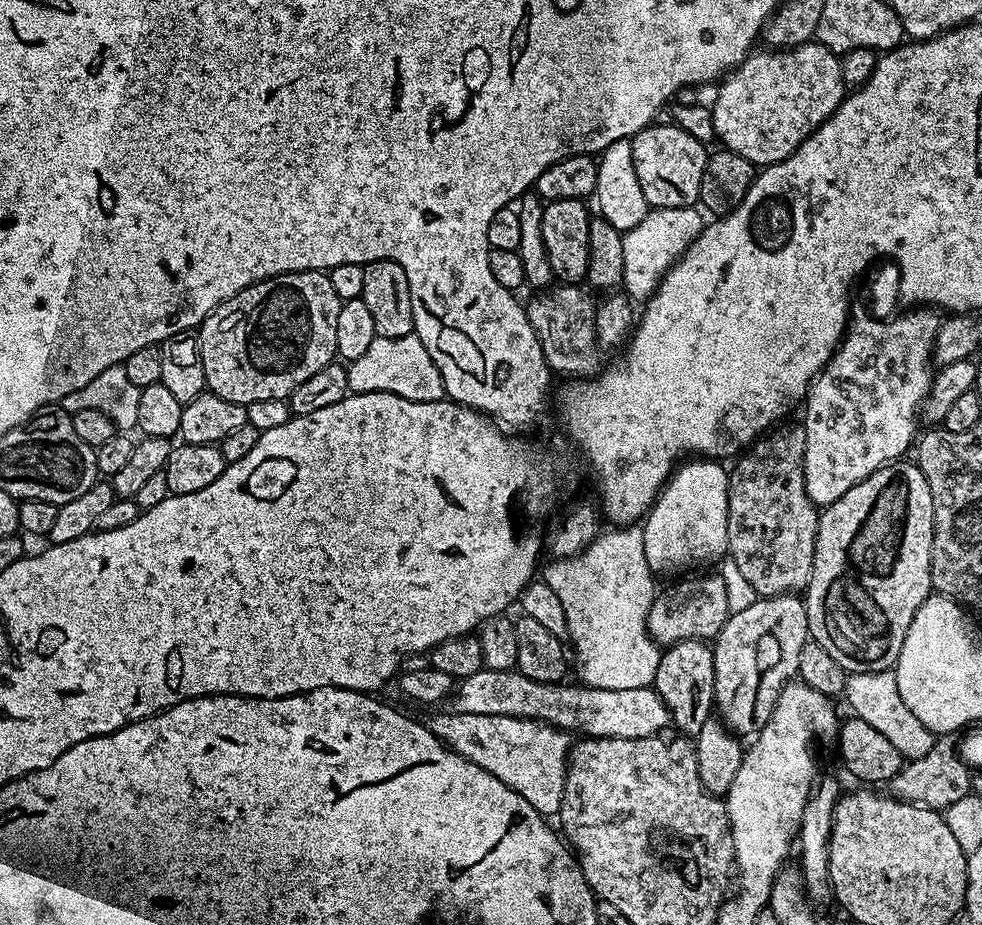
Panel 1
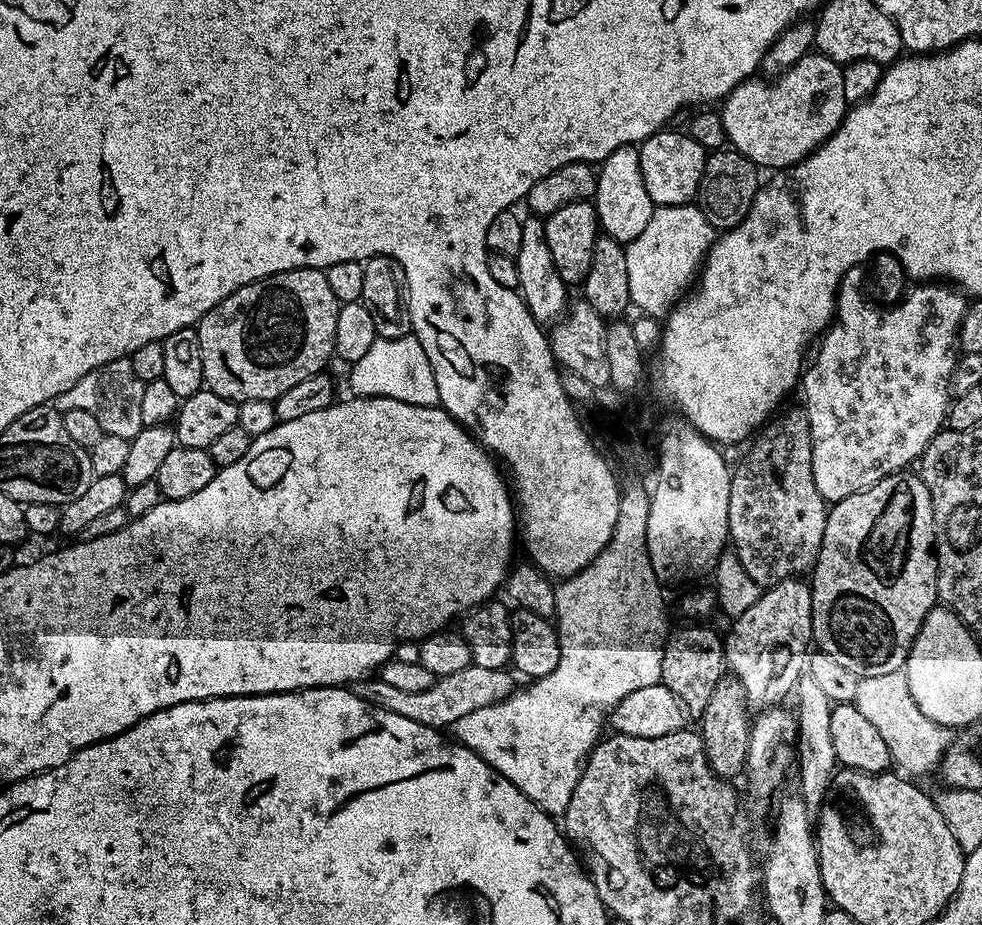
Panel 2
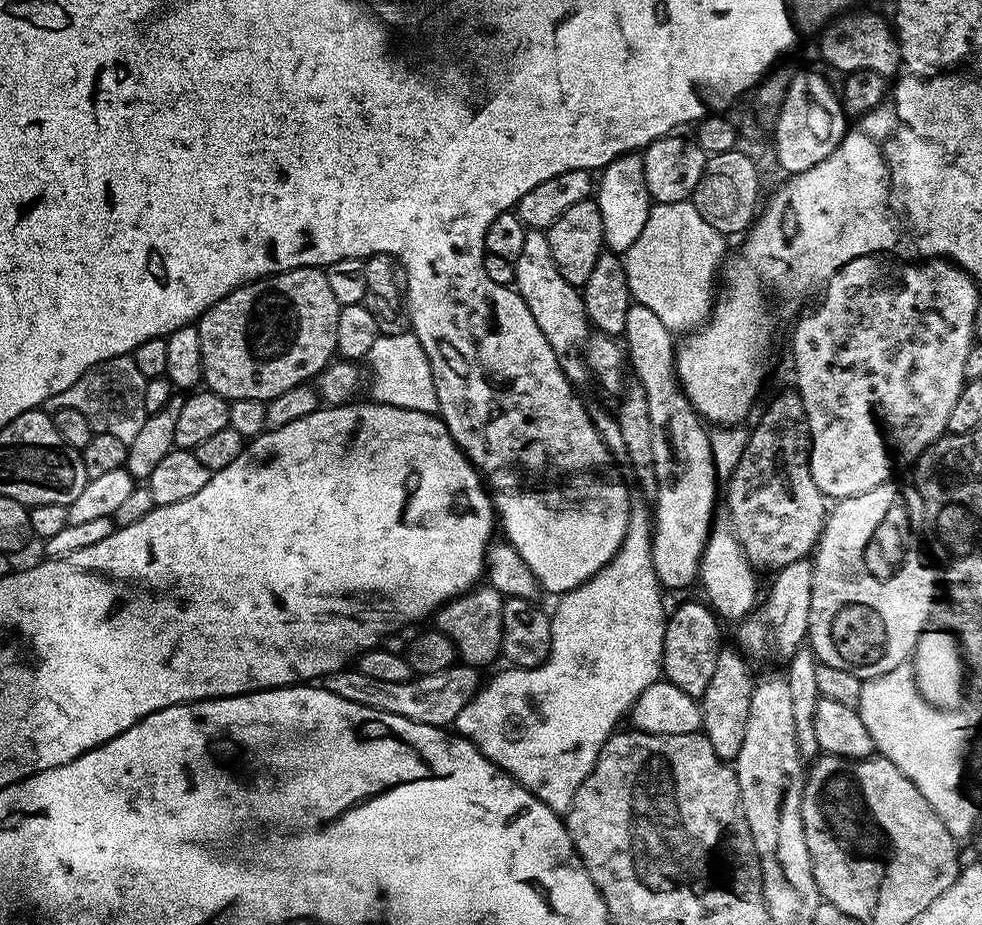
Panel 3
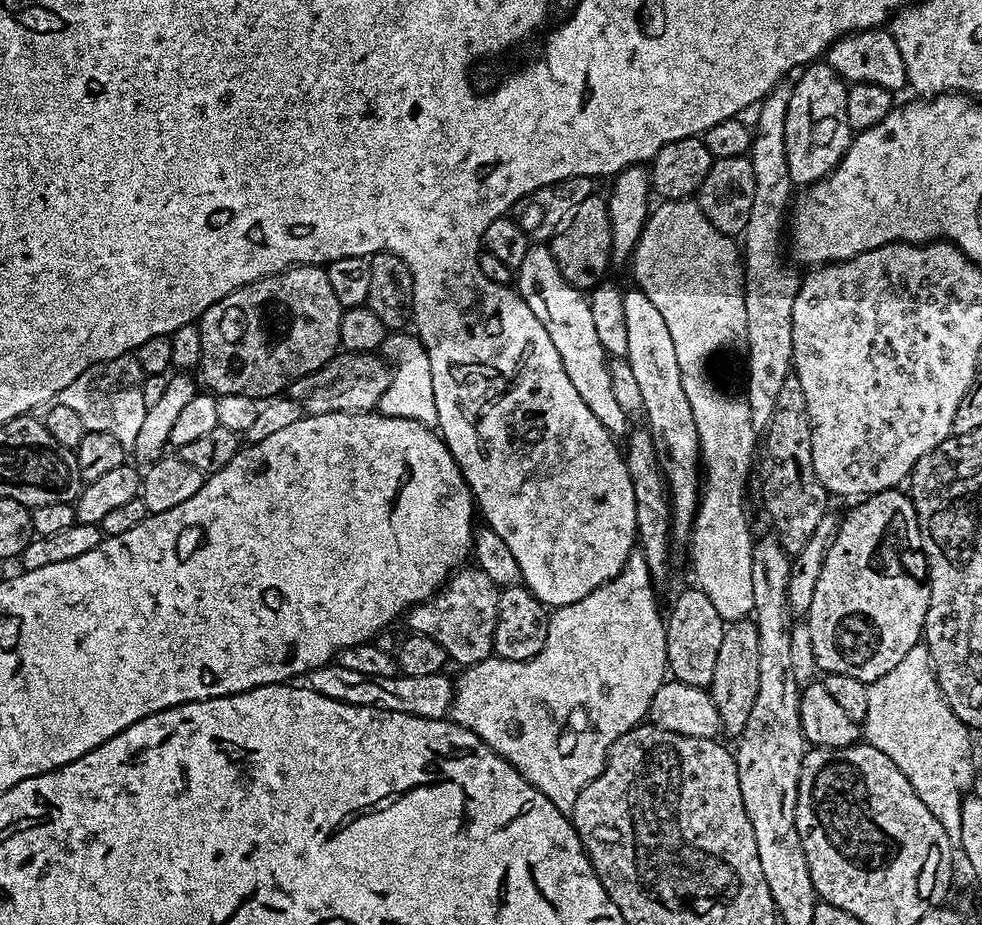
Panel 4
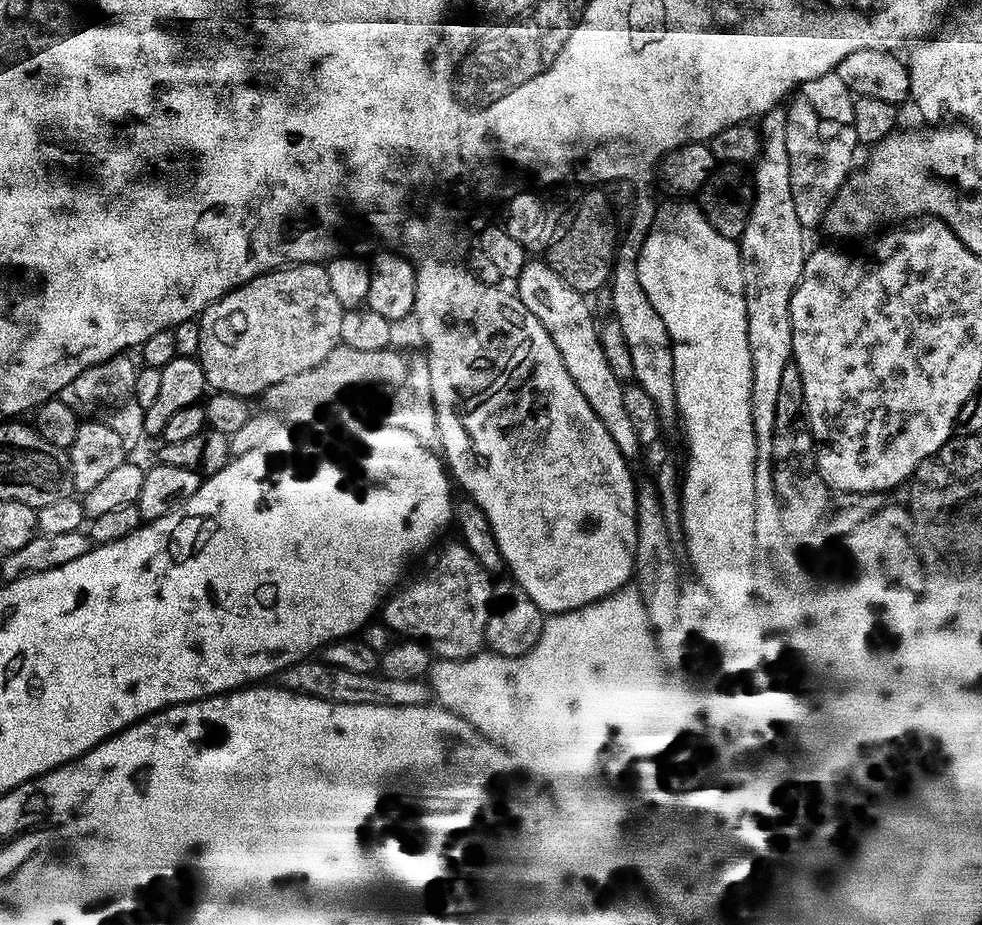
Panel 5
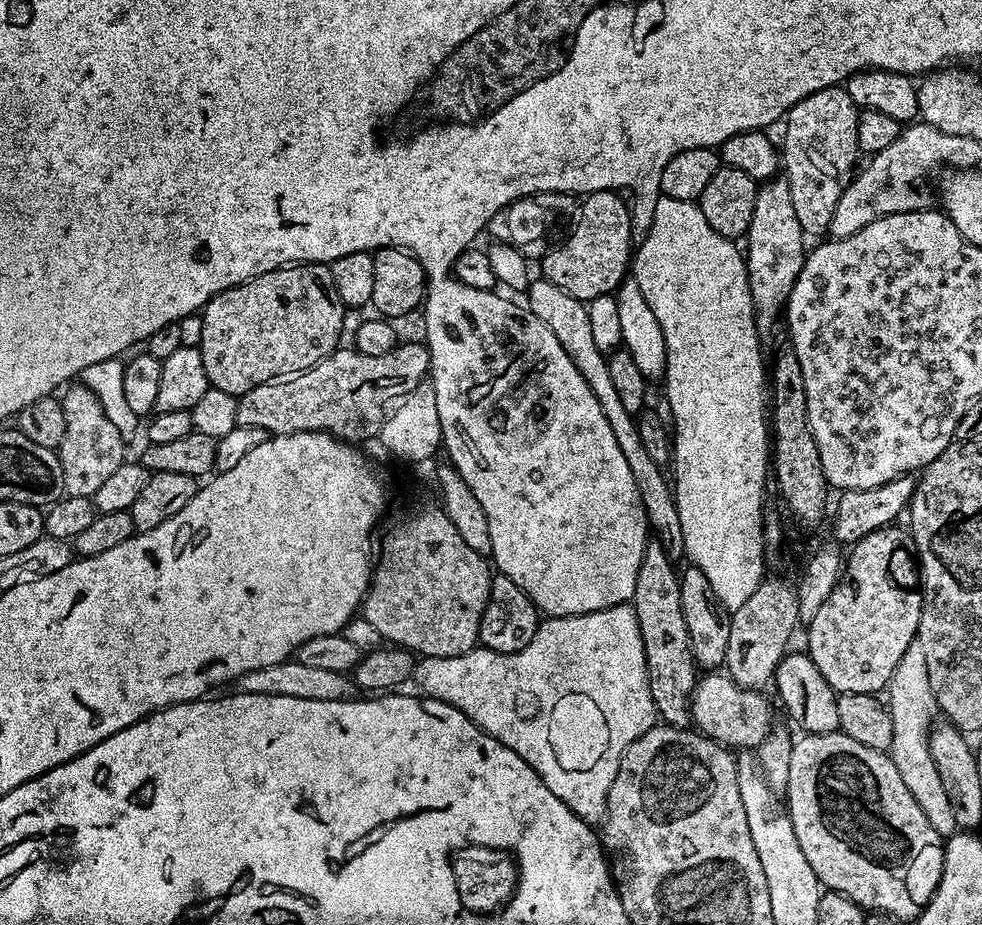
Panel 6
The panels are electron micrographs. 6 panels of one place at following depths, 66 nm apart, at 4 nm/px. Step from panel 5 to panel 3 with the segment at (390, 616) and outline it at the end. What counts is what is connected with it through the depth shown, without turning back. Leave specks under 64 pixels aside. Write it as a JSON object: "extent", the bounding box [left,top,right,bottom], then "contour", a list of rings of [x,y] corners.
{"extent":[434,586,505,670],"contour":[[[477,586],[463,592],[452,600],[447,600],[434,614],[435,631],[441,632],[454,642],[456,655],[463,663],[484,670],[500,656],[502,646],[502,606],[505,597],[498,590],[487,586]]]}

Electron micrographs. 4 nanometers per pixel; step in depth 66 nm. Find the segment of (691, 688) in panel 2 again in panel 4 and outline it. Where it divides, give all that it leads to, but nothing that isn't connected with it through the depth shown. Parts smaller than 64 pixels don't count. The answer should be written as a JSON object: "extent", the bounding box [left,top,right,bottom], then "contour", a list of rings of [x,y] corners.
{"extent":[664,586,726,689],"contour":[[[699,586],[691,587],[685,592],[678,593],[672,609],[669,612],[667,609],[666,612],[664,629],[666,630],[666,654],[668,655],[667,671],[671,679],[680,680],[686,686],[707,689],[714,678],[714,666],[718,663],[718,649],[722,647],[726,621],[718,614],[718,610],[714,610],[710,598],[706,598],[706,594]]]}

